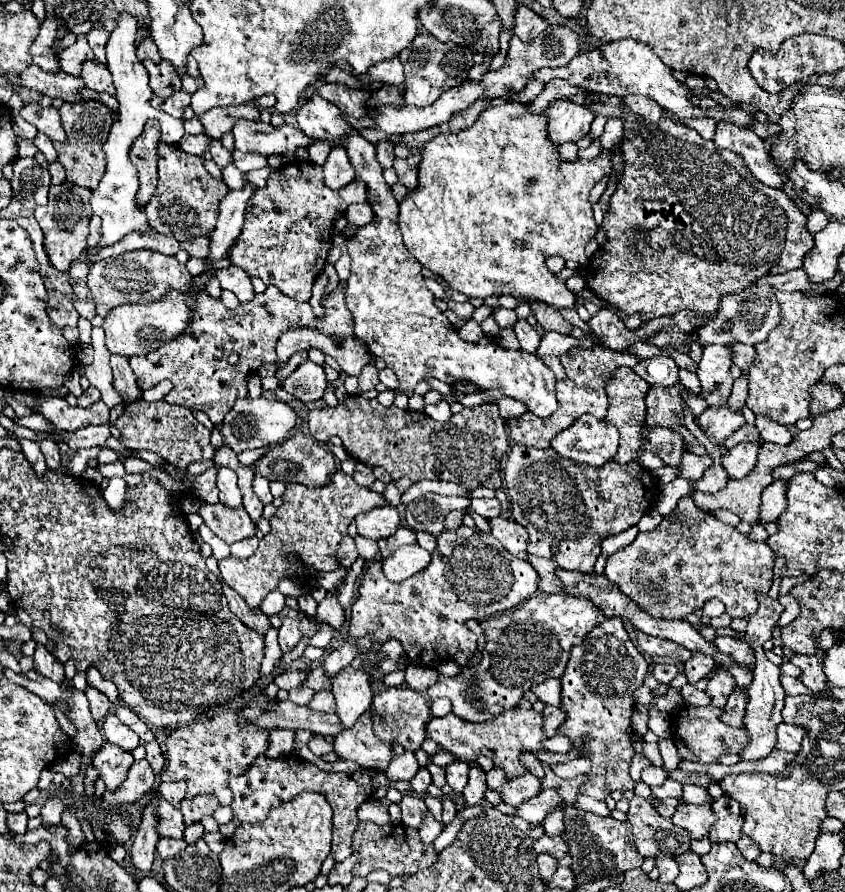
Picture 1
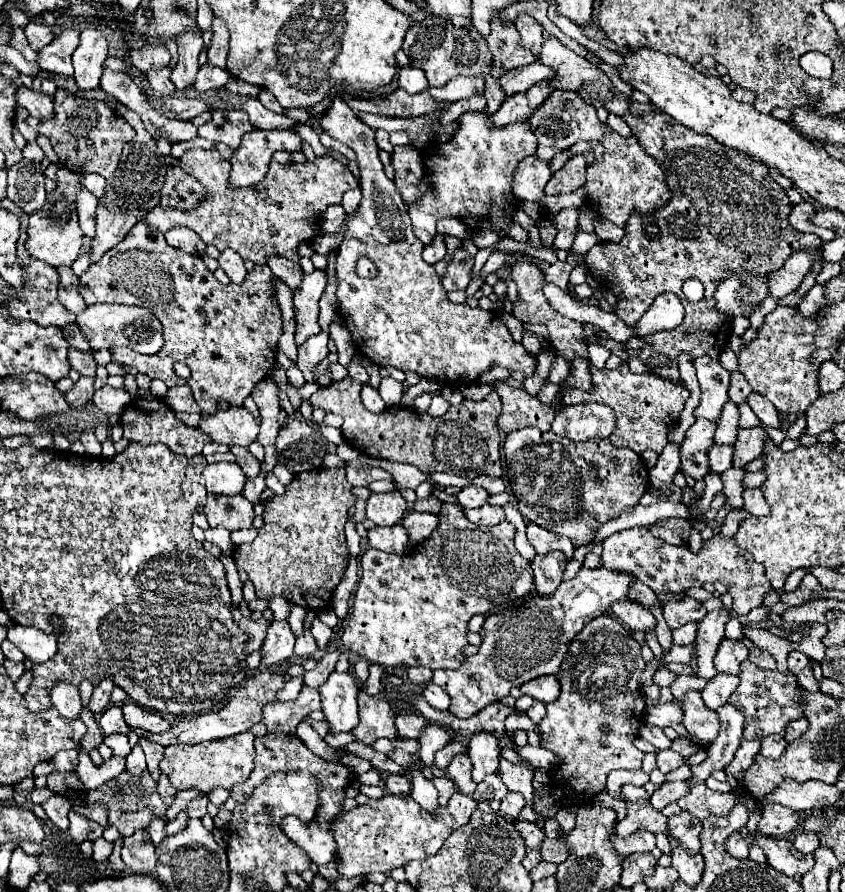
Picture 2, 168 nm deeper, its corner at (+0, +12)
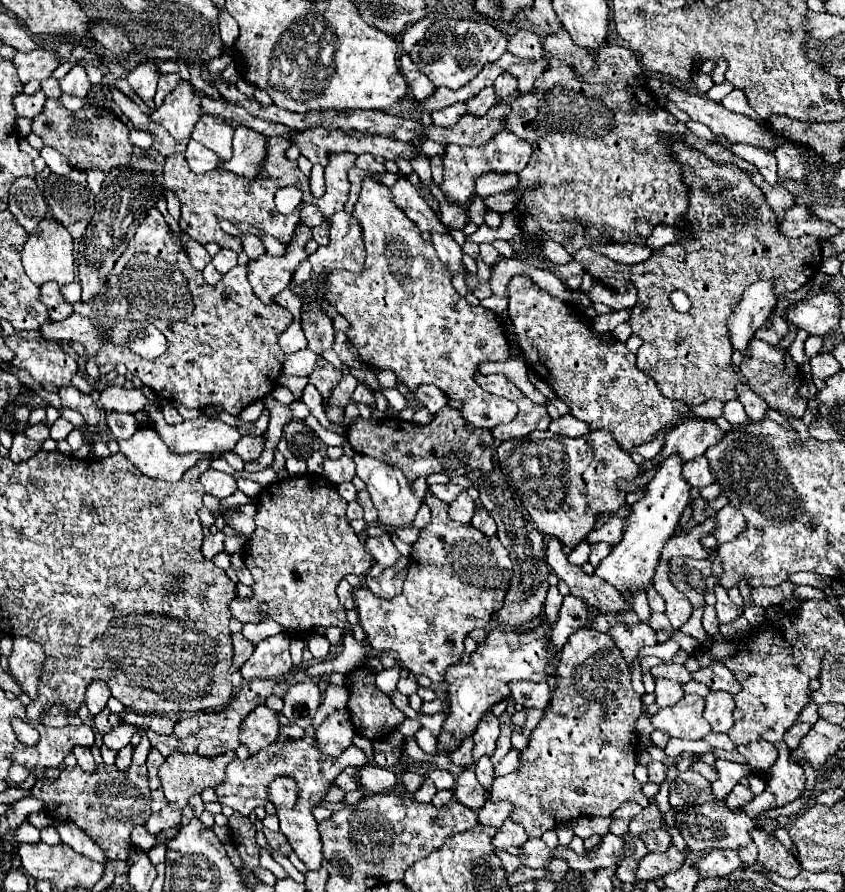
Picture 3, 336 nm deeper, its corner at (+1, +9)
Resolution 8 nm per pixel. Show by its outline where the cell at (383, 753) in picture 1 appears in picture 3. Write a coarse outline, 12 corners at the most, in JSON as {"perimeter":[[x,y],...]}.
{"perimeter":[[365,665],[347,673],[347,711],[371,741],[405,719]]}

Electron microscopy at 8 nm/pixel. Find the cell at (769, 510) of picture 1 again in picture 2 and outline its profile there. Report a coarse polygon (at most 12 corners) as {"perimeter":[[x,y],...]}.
{"perimeter":[[762,488],[744,492],[744,510],[754,516],[770,516]]}

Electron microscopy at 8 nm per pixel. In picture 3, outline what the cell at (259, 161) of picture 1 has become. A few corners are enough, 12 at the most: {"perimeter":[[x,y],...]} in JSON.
{"perimeter":[[197,141],[187,145],[185,159],[193,173],[207,173],[221,161]]}

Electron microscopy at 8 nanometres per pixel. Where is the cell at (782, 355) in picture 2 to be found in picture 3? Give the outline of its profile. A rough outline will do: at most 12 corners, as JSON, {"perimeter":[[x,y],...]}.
{"perimeter":[[753,339],[739,365],[775,411],[801,417],[799,365],[785,349]]}

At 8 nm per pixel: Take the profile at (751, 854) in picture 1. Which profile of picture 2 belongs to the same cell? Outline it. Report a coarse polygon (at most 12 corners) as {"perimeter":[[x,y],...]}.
{"perimeter":[[734,834],[726,848],[736,858],[748,858],[750,838]]}

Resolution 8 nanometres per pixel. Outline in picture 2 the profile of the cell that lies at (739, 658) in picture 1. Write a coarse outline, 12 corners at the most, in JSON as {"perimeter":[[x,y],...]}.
{"perimeter":[[724,638],[714,666],[738,674],[750,650],[742,640]]}

